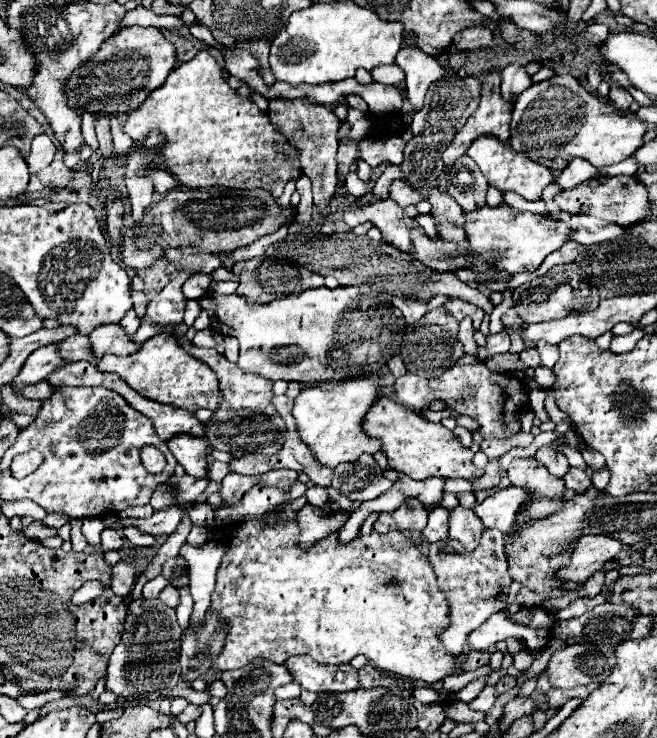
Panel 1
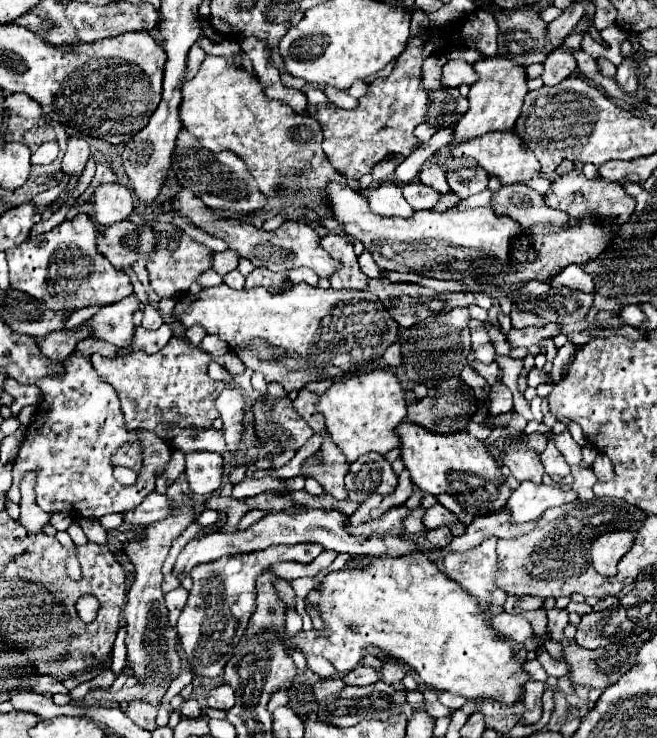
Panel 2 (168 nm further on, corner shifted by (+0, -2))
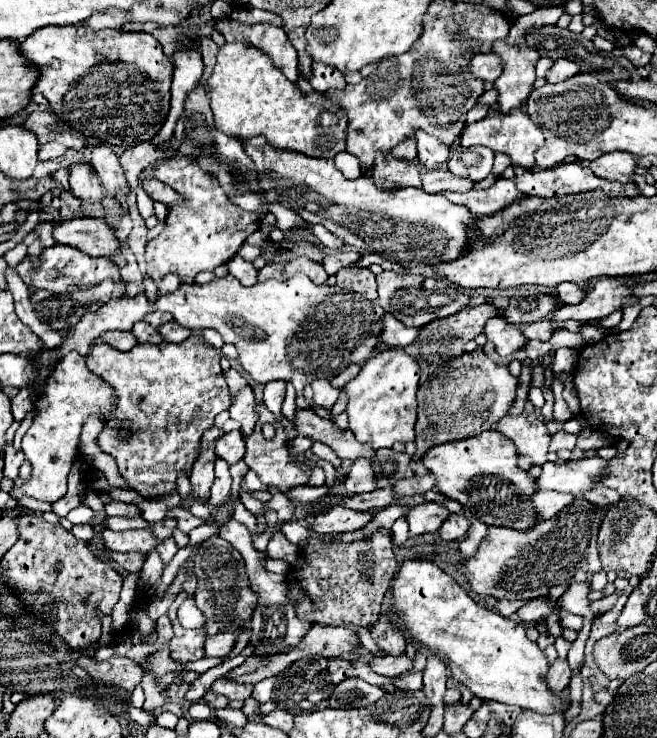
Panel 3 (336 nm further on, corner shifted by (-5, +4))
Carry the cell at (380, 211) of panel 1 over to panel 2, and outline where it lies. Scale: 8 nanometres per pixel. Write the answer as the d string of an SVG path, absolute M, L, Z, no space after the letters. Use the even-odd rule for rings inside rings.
M390 180L378 184L372 190L368 202L370 202L370 210L384 218L394 218L394 216L408 218L412 214L410 204L402 196L402 188Z

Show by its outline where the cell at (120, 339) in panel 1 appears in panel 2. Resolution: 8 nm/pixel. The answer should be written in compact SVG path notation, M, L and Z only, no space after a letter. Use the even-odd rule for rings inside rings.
M162 324L158 330L146 330L142 326L136 326L134 336L132 336L132 344L118 348L118 356L128 356L128 354L134 354L134 352L154 354L162 346L166 346L166 342L170 338L172 338L172 330L170 330L168 324Z

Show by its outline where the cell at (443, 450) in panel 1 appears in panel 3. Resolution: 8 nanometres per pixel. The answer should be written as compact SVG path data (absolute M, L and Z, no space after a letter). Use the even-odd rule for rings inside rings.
M491 430L491 432L483 432L481 436L473 436L471 440L441 444L439 448L433 448L431 452L427 452L427 456L423 456L423 464L431 474L435 474L437 490L447 498L457 500L465 510L473 514L473 518L483 520L487 526L503 526L525 532L533 528L541 518L531 504L531 496L535 494L535 480L525 470L519 468L517 456L519 454L515 450L515 444L507 436L499 434L497 430Z

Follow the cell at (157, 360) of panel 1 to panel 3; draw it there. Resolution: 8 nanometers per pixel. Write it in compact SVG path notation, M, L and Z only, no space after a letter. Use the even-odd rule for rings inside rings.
M193 334L191 340L185 340L181 344L137 344L129 352L121 352L107 344L95 344L87 354L87 368L103 382L107 382L117 396L113 412L109 412L109 416L103 416L105 426L97 436L97 444L103 452L115 458L119 474L125 478L127 486L141 496L159 498L175 492L179 474L191 474L193 462L199 456L201 434L213 426L219 412L229 410L231 396L219 360L221 352L209 346L199 334Z

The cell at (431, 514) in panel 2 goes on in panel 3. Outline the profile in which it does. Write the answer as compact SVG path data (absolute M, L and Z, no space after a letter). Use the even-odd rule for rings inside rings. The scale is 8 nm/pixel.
M423 502L419 506L413 506L409 510L407 524L409 524L409 536L419 536L427 532L437 532L441 524L447 520L449 512L441 504L433 502Z

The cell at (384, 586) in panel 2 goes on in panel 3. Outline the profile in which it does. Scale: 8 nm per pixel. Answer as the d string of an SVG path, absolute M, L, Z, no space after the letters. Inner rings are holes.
M409 560L401 566L399 578L393 582L393 604L393 614L405 624L407 632L415 636L417 644L427 652L431 650L431 654L445 654L451 676L465 684L477 698L515 704L543 714L565 712L571 706L569 698L561 698L547 688L547 656L527 638L525 626L475 604L473 598L433 562Z

